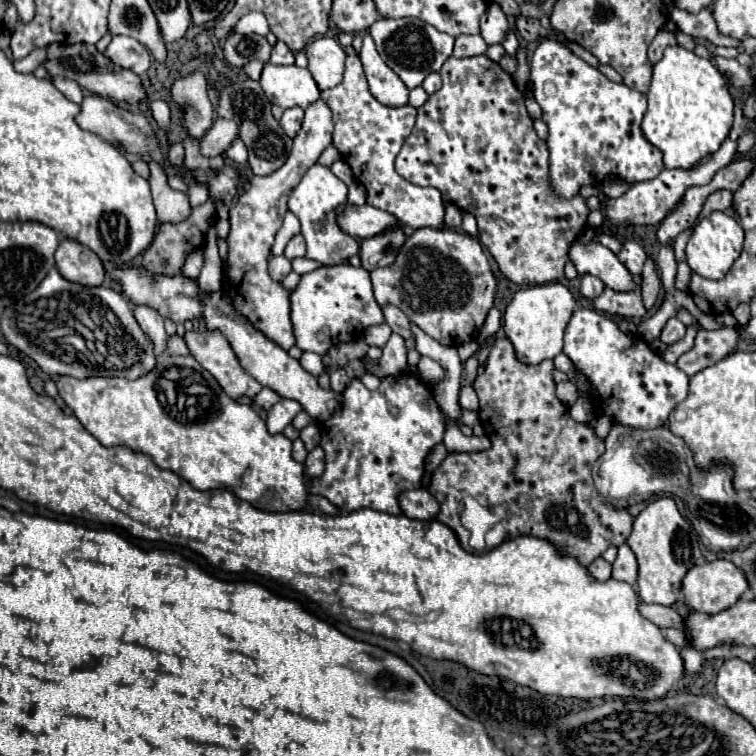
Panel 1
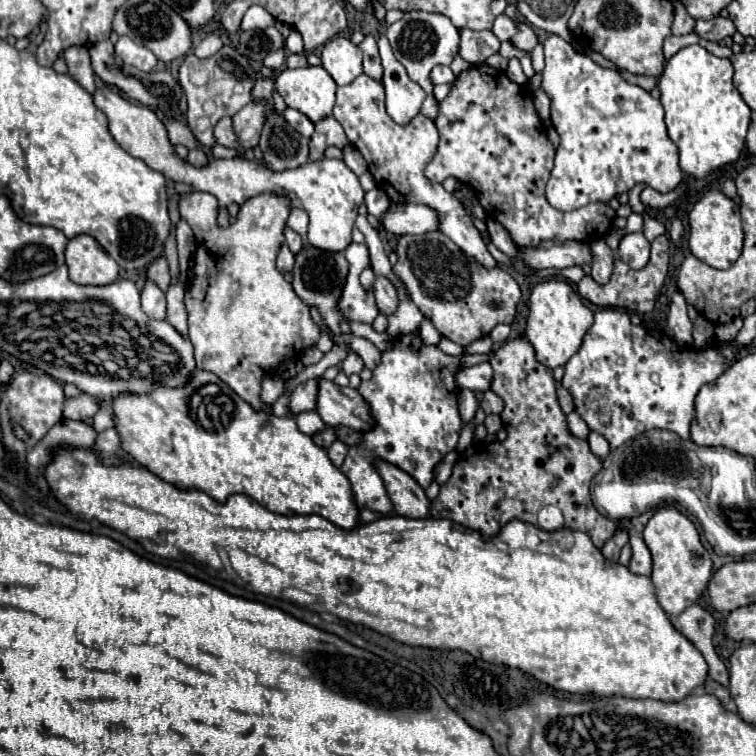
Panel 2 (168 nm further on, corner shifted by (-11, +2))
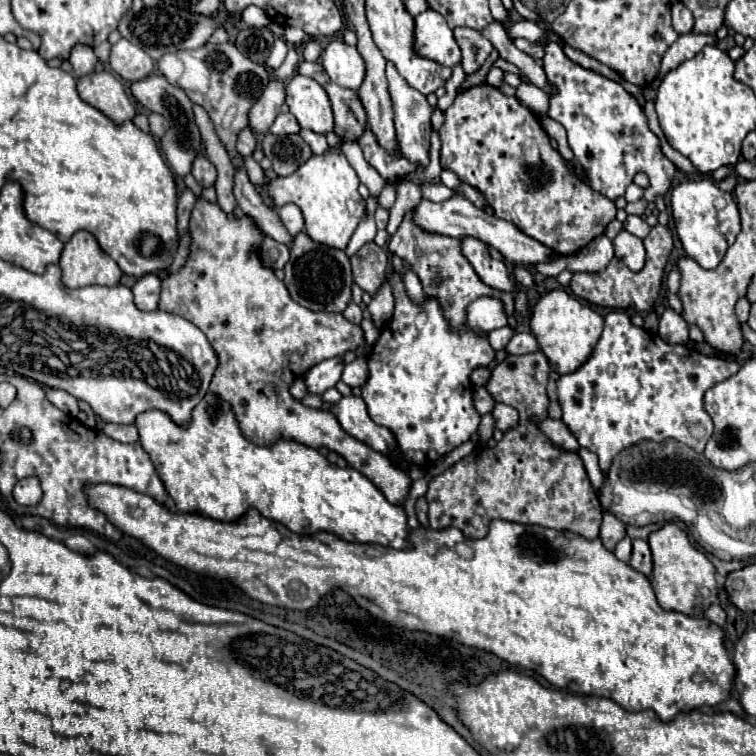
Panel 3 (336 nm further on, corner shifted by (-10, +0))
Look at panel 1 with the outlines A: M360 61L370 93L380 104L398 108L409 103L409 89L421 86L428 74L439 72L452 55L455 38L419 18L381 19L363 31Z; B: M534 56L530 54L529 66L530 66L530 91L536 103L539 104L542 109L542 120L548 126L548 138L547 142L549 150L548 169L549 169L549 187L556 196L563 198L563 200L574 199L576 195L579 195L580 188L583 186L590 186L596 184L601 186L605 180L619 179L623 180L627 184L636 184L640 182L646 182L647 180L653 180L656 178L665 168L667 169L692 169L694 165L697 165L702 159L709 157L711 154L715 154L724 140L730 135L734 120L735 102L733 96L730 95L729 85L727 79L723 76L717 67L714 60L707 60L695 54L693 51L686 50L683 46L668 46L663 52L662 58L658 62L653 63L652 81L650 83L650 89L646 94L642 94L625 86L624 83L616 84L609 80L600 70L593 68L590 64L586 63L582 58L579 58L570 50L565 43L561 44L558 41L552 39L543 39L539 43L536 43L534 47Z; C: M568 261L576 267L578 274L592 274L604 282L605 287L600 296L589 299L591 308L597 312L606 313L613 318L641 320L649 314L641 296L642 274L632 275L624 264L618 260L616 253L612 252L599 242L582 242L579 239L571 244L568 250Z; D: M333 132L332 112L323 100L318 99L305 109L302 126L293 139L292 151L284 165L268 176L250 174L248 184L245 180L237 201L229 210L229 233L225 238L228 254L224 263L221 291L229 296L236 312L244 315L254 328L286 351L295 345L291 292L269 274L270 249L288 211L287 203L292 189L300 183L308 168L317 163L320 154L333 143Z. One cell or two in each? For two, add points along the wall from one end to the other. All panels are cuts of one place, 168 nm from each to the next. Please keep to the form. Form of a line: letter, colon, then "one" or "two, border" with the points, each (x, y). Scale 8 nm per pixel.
A: two, border (369, 29), (368, 33), (373, 39), (375, 49), (381, 59), (409, 88)
B: two, border (645, 94), (646, 108), (640, 126), (643, 135), (661, 153), (662, 162), (665, 167)
C: two, border (633, 275), (634, 284), (630, 289), (617, 290), (605, 287)
D: one

